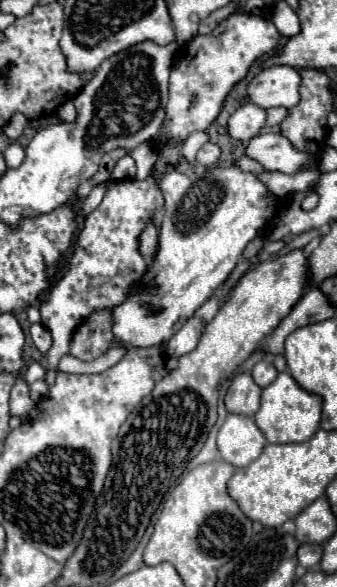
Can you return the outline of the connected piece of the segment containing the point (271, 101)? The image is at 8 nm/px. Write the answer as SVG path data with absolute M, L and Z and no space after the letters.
M276 65L260 71L248 83L248 99L262 109L270 107L290 109L300 101L298 85L300 85L300 75L294 67Z

